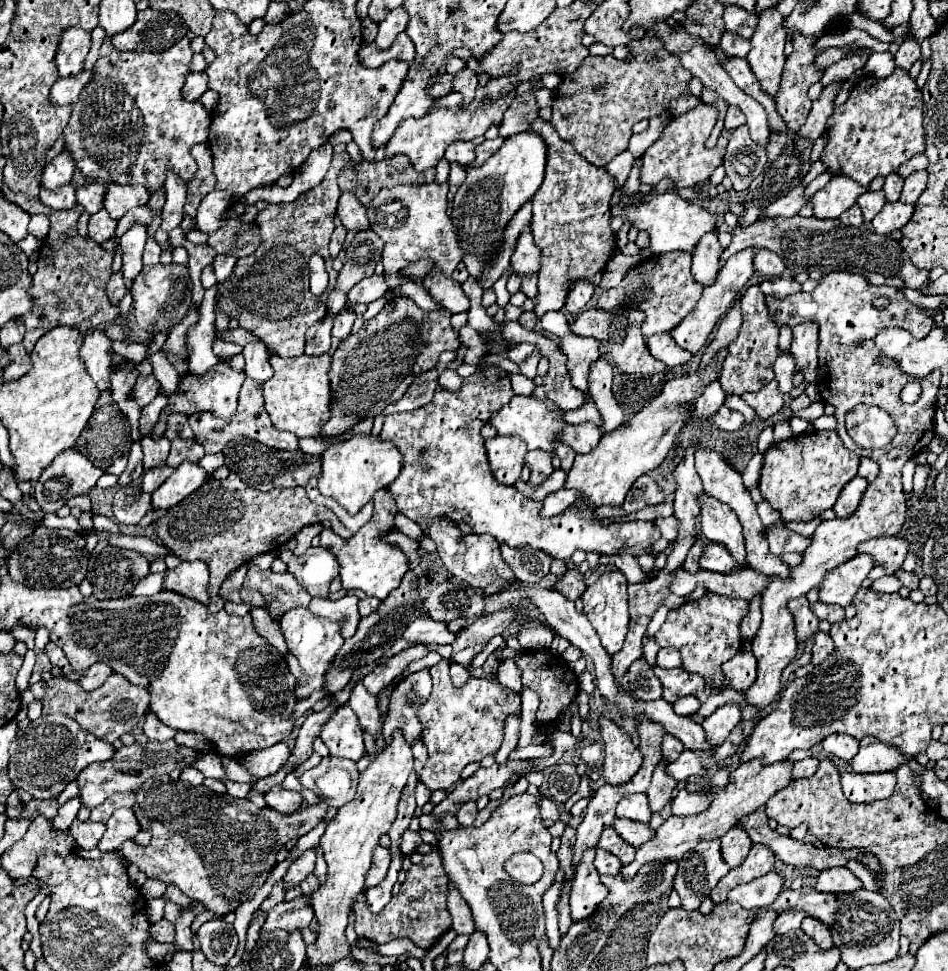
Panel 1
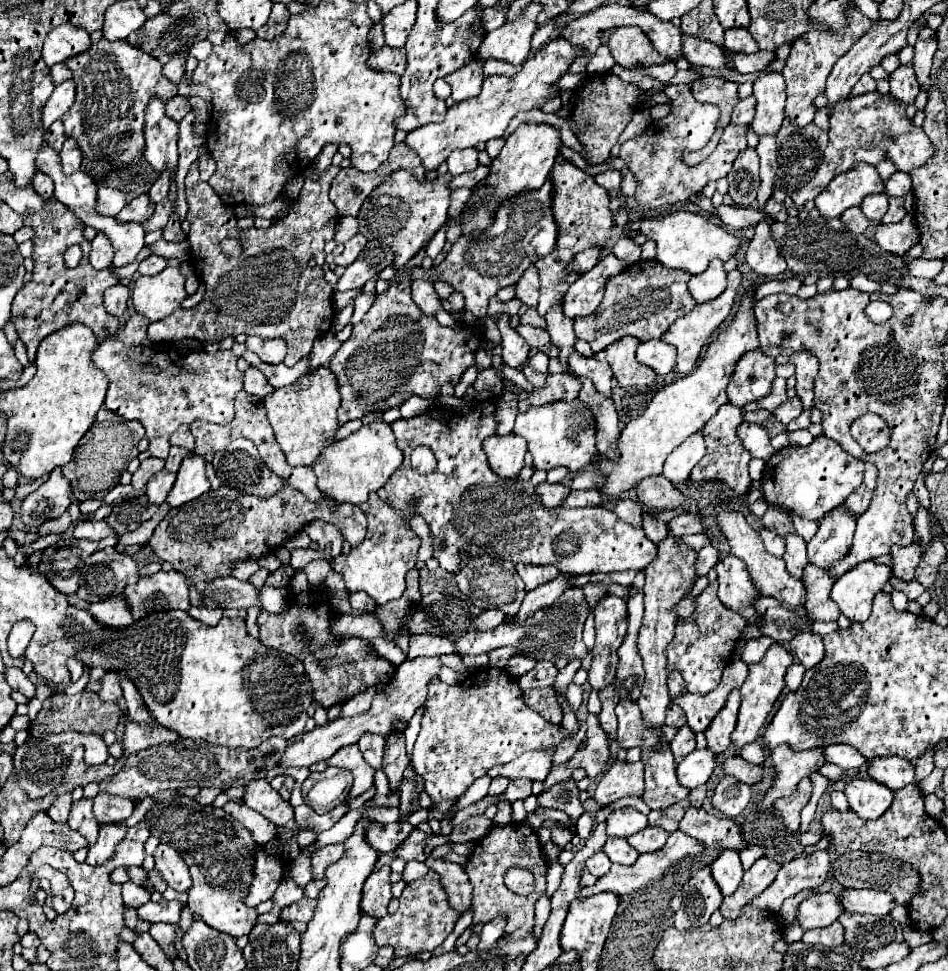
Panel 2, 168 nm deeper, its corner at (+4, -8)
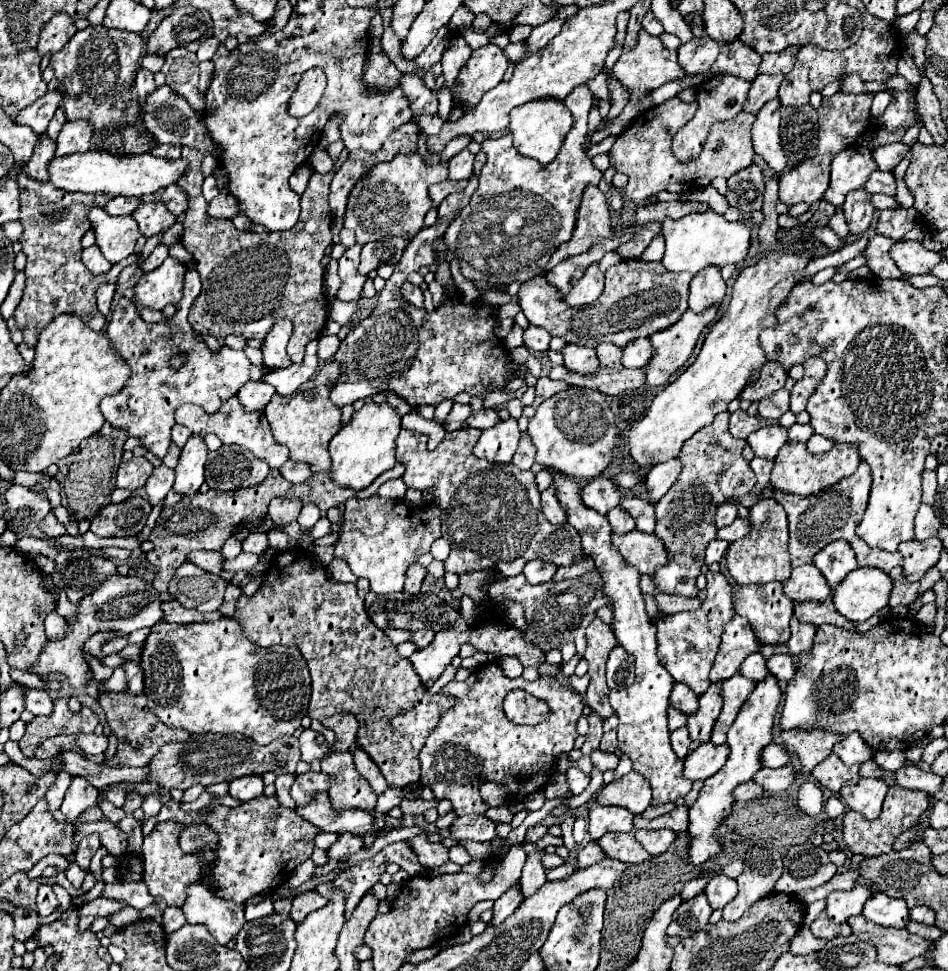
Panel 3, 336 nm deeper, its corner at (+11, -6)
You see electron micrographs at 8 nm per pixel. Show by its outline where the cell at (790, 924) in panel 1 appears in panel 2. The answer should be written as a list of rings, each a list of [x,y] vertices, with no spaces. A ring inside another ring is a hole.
[[[815,893],[801,901],[795,919],[799,921],[801,929],[807,931],[831,925],[839,913],[843,913],[843,907],[839,905],[839,897],[835,893]]]

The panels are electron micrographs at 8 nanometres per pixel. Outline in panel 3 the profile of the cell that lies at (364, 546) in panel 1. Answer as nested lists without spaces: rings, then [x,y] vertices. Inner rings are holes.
[[[380,495],[368,499],[352,497],[346,501],[336,557],[346,559],[356,577],[366,577],[374,593],[398,593],[404,589],[406,569],[416,563],[422,553],[428,553],[438,537],[442,537],[438,503],[406,505],[404,499],[392,501]]]

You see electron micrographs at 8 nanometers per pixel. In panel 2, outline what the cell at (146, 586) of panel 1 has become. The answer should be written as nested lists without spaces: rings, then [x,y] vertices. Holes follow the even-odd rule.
[[[125,595],[105,601],[105,603],[91,603],[89,611],[99,623],[111,625],[111,627],[127,627],[133,621],[131,607],[129,607]]]

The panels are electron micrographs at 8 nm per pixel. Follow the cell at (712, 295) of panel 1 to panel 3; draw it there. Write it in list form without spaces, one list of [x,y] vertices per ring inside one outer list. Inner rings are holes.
[[[710,307],[708,311],[704,313],[694,313],[694,311],[686,311],[686,315],[674,323],[672,327],[664,329],[664,331],[658,331],[656,335],[650,337],[650,343],[654,347],[654,355],[650,359],[650,363],[644,367],[644,373],[646,373],[646,385],[648,387],[662,387],[668,383],[668,379],[686,363],[686,359],[692,355],[692,349],[700,337],[700,333],[704,331],[704,327],[708,327],[718,315],[718,307]]]

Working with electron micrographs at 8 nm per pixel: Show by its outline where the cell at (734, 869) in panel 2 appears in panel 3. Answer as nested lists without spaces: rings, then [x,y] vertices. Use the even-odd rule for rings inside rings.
[[[714,873],[708,887],[706,887],[706,897],[712,909],[724,909],[734,897],[738,895],[738,885],[734,879]]]

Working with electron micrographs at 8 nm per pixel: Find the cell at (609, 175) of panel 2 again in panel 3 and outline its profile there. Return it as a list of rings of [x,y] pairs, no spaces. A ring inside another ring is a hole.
[[[584,85],[584,87],[576,87],[576,91],[572,91],[572,95],[568,95],[566,97],[566,107],[572,111],[572,117],[574,117],[574,127],[572,127],[572,131],[568,133],[568,137],[564,139],[564,143],[562,143],[562,147],[560,147],[560,151],[558,151],[558,157],[552,161],[552,163],[548,163],[548,165],[540,165],[538,161],[534,161],[534,159],[528,159],[528,157],[524,157],[524,155],[520,155],[516,149],[514,149],[514,145],[512,145],[512,133],[506,133],[504,137],[498,137],[498,139],[486,139],[486,141],[482,141],[482,151],[488,155],[488,161],[486,161],[486,165],[484,165],[484,169],[482,169],[482,173],[480,173],[480,185],[478,185],[478,191],[472,195],[472,199],[470,199],[470,203],[460,211],[460,215],[448,225],[448,229],[446,229],[446,245],[448,245],[448,249],[452,251],[452,255],[460,261],[460,271],[462,271],[462,275],[468,279],[468,281],[490,281],[490,283],[506,283],[506,285],[510,285],[510,283],[514,283],[514,281],[528,281],[528,279],[534,279],[534,277],[538,277],[538,275],[544,275],[544,267],[546,267],[546,263],[550,261],[550,257],[552,257],[552,253],[562,245],[562,243],[566,243],[566,241],[570,241],[570,237],[572,237],[572,231],[574,231],[574,227],[576,227],[576,215],[578,215],[578,207],[580,207],[580,197],[582,197],[582,193],[584,193],[584,189],[588,187],[588,185],[598,185],[600,183],[600,179],[602,179],[602,173],[592,165],[592,161],[586,157],[586,153],[582,151],[582,141],[584,141],[584,137],[586,137],[586,131],[588,131],[588,111],[590,111],[590,107],[592,107],[592,91]]]

